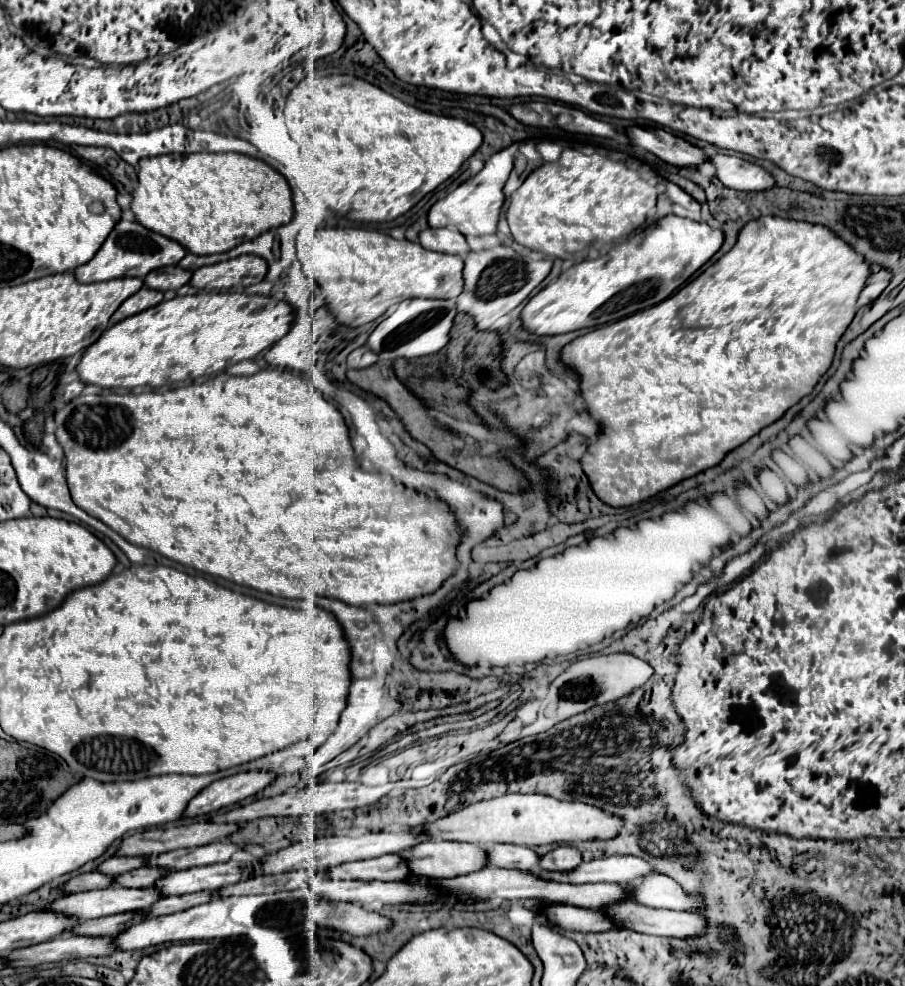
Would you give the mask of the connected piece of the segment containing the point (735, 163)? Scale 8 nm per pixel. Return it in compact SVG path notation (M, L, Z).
M713 155L711 163L717 167L719 181L735 191L767 191L775 185L771 173L763 167L739 157Z

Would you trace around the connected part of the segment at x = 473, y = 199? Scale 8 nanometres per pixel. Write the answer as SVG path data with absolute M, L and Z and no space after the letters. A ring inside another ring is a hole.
M511 147L491 155L485 161L485 167L477 175L469 177L455 191L451 191L449 195L445 195L443 199L439 199L437 203L431 205L431 209L427 213L429 227L455 227L465 237L495 233L499 213L505 203L505 195L501 189L511 173L511 169L513 169L513 149Z

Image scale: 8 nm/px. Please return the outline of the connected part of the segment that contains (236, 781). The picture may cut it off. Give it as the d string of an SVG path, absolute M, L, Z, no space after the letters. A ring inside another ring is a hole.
M241 771L231 777L225 777L221 781L211 783L201 791L201 795L193 797L189 801L189 807L185 809L183 817L197 817L207 815L211 811L219 811L223 807L229 807L233 803L243 801L249 795L255 795L257 791L265 789L271 781L275 781L275 771Z

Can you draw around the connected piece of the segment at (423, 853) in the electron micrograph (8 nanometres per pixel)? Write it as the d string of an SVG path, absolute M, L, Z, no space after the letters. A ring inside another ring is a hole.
M421 841L401 853L411 875L457 877L485 867L485 851L469 843Z

